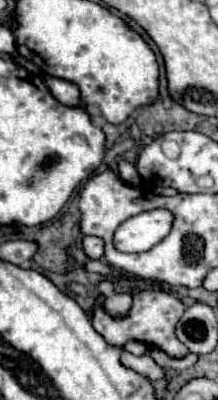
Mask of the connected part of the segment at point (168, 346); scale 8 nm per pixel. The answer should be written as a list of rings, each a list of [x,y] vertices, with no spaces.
[[[139,291],[139,293],[133,295],[133,307],[131,307],[127,317],[113,319],[103,307],[99,307],[99,309],[95,309],[95,315],[93,315],[93,327],[99,335],[103,335],[103,339],[109,345],[115,345],[119,349],[123,349],[123,345],[129,339],[137,339],[137,341],[149,343],[149,345],[165,351],[173,359],[181,359],[181,357],[187,355],[187,347],[175,337],[175,323],[181,319],[183,311],[185,311],[183,303],[177,297],[173,297],[171,293]]]

